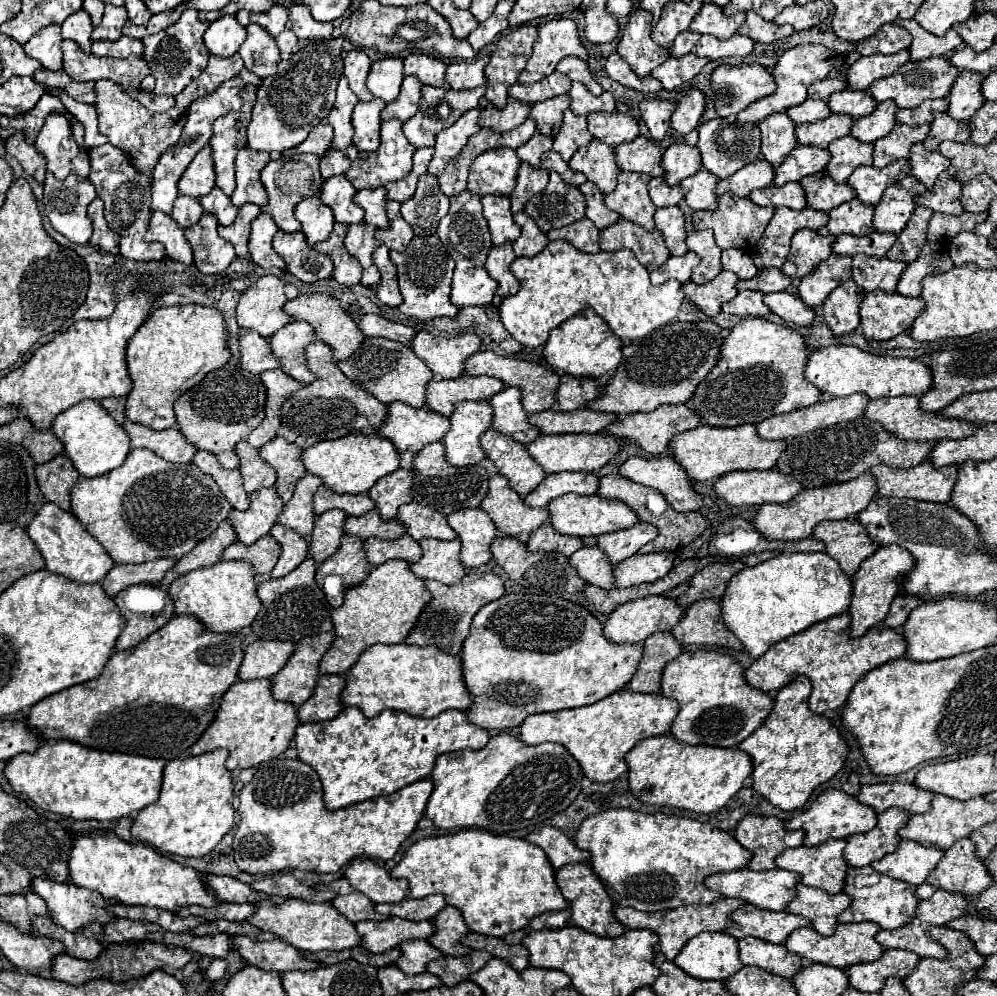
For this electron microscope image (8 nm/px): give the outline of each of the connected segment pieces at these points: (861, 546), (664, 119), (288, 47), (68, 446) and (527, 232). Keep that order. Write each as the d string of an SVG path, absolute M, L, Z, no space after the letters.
M858 520L822 522L814 528L814 538L826 544L826 554L832 556L846 576L854 576L860 562L876 552L876 544L868 538L866 528Z
M658 98L640 102L640 116L646 122L646 126L650 130L650 138L654 142L660 142L664 138L666 130L670 128L670 116L672 116L674 108L676 108L674 102L658 100Z
M284 30L278 38L278 50L280 50L280 56L282 58L290 58L290 54L292 54L292 50L294 50L294 46L296 46L296 42L298 42L298 38L292 34L292 30Z
M84 400L72 406L66 412L60 412L52 422L52 432L64 446L64 456L70 458L74 468L82 478L96 478L114 468L118 468L126 454L130 452L130 442L120 424L112 420L112 416L100 408L96 400Z
M518 212L514 216L514 222L522 230L522 236L514 242L514 254L516 254L516 258L532 258L538 252L542 252L542 248L548 244L548 238L536 226L536 222L532 222L532 218L528 218L528 214L524 214L524 212Z

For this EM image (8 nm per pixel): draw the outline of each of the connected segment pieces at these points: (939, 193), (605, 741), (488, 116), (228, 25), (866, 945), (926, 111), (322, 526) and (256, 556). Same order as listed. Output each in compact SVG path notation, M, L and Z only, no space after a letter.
M940 176L934 184L934 188L916 198L918 206L930 208L932 212L944 212L944 214L962 214L962 204L960 204L960 184L952 178Z
M630 690L614 692L596 704L584 708L570 708L562 712L532 714L520 726L520 740L528 746L542 742L562 744L584 770L584 776L592 782L612 782L628 770L624 756L640 740L648 736L668 734L672 720L678 714L678 702L662 694L638 694Z
M480 98L480 126L494 130L494 132L508 132L520 126L530 114L530 106L508 98L506 108L494 108L486 98Z
M228 16L210 24L204 34L204 44L214 56L232 56L238 52L244 38L246 28L240 26L234 16Z
M872 922L838 924L836 932L832 936L816 934L816 930L812 930L812 928L798 928L796 932L792 932L788 936L784 946L790 952L796 952L796 954L800 954L802 958L806 958L810 962L828 964L828 966L836 966L836 968L848 968L848 966L860 964L860 962L874 962L884 954L884 948L876 942L878 932L880 932L880 928L876 924L872 924Z
M926 100L918 108L912 110L898 110L896 112L896 122L898 124L908 124L908 126L920 126L920 124L930 124L934 118L934 112L946 112L948 100Z
M328 510L316 516L312 534L308 538L308 556L316 564L330 558L340 546L340 538L344 534L342 532L344 520L346 520L346 514L342 510Z
M264 536L250 546L244 546L240 542L230 544L220 560L242 560L252 564L256 574L268 574L276 566L278 556L280 556L280 546L276 544L276 540L272 536Z

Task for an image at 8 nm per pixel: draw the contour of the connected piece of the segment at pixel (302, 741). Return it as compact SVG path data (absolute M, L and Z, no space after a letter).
M344 708L336 718L326 722L300 724L294 736L298 758L320 776L328 810L392 794L430 776L440 754L464 748L478 750L486 746L488 738L490 734L470 724L460 710L446 710L426 720L394 710L366 718L356 708Z

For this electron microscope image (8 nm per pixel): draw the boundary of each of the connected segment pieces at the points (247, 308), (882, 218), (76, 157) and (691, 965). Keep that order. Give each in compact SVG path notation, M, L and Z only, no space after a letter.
M262 276L248 290L244 290L244 294L240 294L236 322L240 328L254 330L268 338L292 322L292 318L282 312L286 300L284 282L276 276Z
M906 176L898 184L890 186L884 194L878 206L874 208L874 230L876 232L890 232L900 234L906 226L912 210L916 208L914 198L924 194L926 188L922 182L918 182L912 176Z
M50 114L36 138L36 150L46 160L46 170L56 178L64 180L68 174L84 176L90 174L88 152L80 150L72 138L70 122L64 114Z
M702 932L686 942L674 964L700 980L726 980L742 968L738 940L726 932Z

